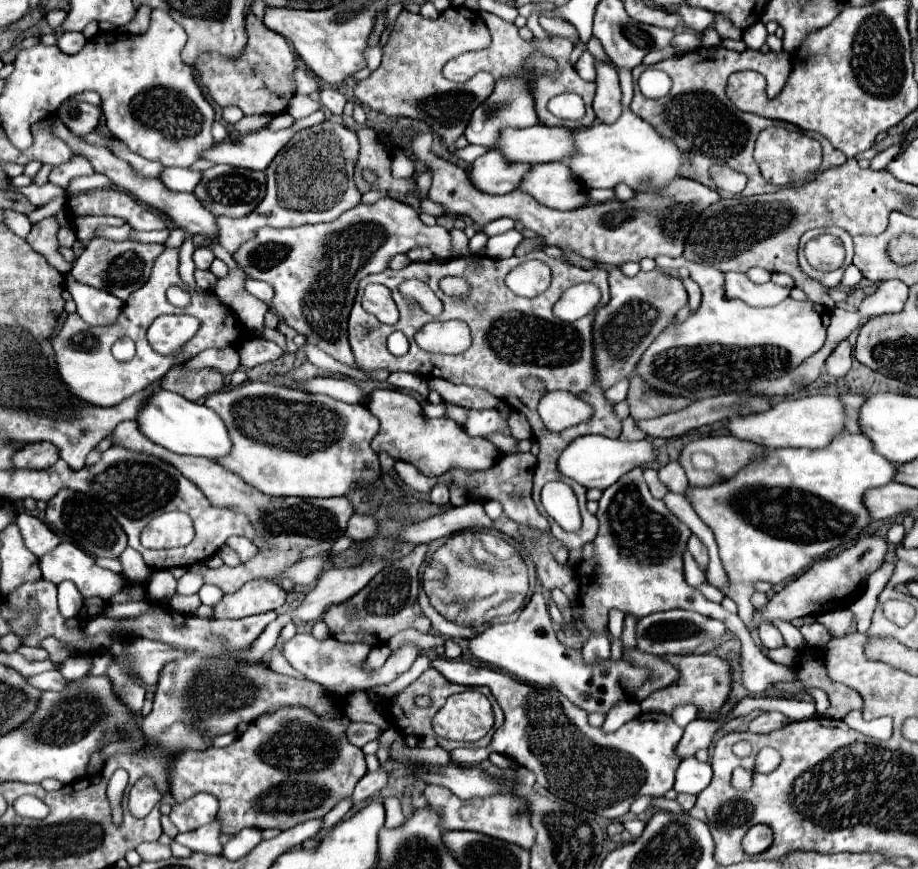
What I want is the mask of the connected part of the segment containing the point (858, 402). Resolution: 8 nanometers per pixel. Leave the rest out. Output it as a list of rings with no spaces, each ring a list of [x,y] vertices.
[[[844,394],[840,398],[842,398],[844,406],[846,406],[846,430],[854,432],[854,434],[862,432],[860,426],[858,426],[858,410],[860,410],[860,406],[862,406],[862,402],[866,398],[858,396],[858,394]]]

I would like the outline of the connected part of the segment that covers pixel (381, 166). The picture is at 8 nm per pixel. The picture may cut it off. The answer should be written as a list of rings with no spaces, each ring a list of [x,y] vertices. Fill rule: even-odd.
[[[362,128],[358,130],[358,140],[360,140],[360,158],[356,164],[356,186],[358,190],[366,192],[370,188],[384,188],[390,194],[414,194],[416,198],[420,198],[416,184],[406,178],[406,180],[398,180],[392,176],[392,154],[386,152],[378,142],[376,142],[376,132],[372,128]],[[370,170],[376,174],[376,182],[374,184],[364,184],[362,172]]]

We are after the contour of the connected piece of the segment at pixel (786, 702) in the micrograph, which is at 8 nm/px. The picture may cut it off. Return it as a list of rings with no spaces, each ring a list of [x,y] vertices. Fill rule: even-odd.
[[[750,696],[744,698],[732,712],[732,718],[738,718],[740,714],[750,714],[752,710],[778,710],[784,716],[792,718],[792,720],[804,720],[816,714],[816,704],[814,702],[804,702],[804,700],[796,700],[796,698],[782,698],[782,696]]]

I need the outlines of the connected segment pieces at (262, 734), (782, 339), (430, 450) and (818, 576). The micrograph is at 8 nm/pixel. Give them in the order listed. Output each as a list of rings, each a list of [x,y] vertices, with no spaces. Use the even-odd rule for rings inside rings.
[[[282,708],[282,710],[276,710],[272,714],[264,714],[262,718],[254,720],[254,724],[250,724],[250,728],[230,746],[226,748],[208,748],[204,752],[194,752],[194,750],[186,750],[182,754],[178,754],[178,758],[174,760],[172,764],[172,790],[170,794],[174,798],[182,798],[182,788],[200,788],[200,792],[208,792],[212,796],[218,798],[220,802],[220,812],[218,812],[218,820],[222,822],[222,834],[238,834],[242,828],[258,828],[258,830],[264,830],[264,828],[278,828],[278,830],[288,830],[300,822],[306,822],[306,820],[314,820],[314,818],[322,818],[326,816],[340,800],[344,798],[350,798],[352,792],[354,792],[354,786],[356,782],[366,774],[366,762],[364,762],[364,752],[356,746],[352,746],[348,740],[346,740],[346,728],[348,728],[350,720],[346,716],[338,716],[334,720],[322,720],[318,718],[312,710],[306,710],[306,708]]]
[[[658,256],[656,265],[665,273],[688,268],[690,278],[702,288],[698,312],[690,314],[682,324],[670,324],[652,342],[638,364],[638,374],[660,392],[690,396],[692,400],[742,392],[758,380],[780,378],[798,368],[826,342],[828,314],[810,300],[798,302],[788,296],[776,306],[754,308],[742,300],[726,298],[724,274],[712,266],[688,262],[683,256]]]
[[[374,390],[370,394],[370,412],[380,420],[380,432],[372,440],[376,452],[388,452],[392,458],[414,464],[428,476],[440,476],[450,468],[486,470],[500,458],[500,448],[486,438],[470,438],[464,428],[448,418],[426,418],[420,402],[400,390]]]
[[[860,536],[854,546],[842,550],[840,554],[830,556],[828,560],[816,560],[804,574],[800,574],[786,588],[776,592],[762,608],[762,612],[760,610],[754,612],[754,628],[758,628],[760,622],[772,622],[772,620],[790,622],[794,618],[820,616],[824,612],[850,606],[852,600],[860,594],[860,588],[866,584],[868,576],[882,566],[886,550],[888,546],[882,538]]]

